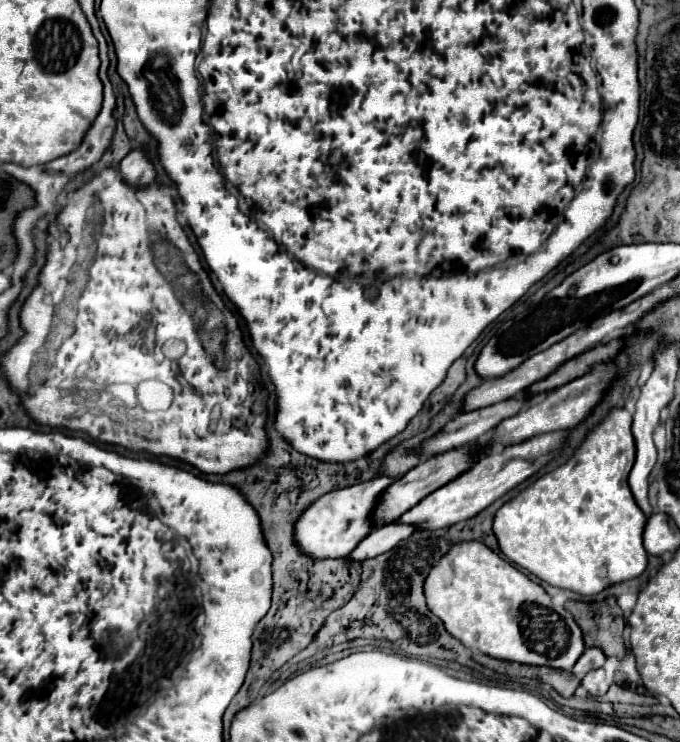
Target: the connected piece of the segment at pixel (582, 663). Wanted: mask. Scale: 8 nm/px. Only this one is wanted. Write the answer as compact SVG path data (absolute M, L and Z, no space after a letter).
M585 648L585 652L581 654L581 658L577 660L577 664L573 666L573 674L581 680L587 672L601 668L605 662L605 654L601 648Z

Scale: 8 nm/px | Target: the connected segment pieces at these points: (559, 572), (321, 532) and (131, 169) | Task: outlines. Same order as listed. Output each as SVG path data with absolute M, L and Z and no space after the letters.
M625 408L609 410L609 414L587 432L581 446L565 464L531 482L495 512L493 532L501 552L511 562L519 564L551 586L567 588L583 596L593 596L603 588L635 578L645 570L647 552L643 548L643 528L647 518L637 506L627 484L635 462L631 420L633 416Z
M377 476L317 498L309 508L301 512L295 522L293 540L299 552L311 560L349 556L355 544L359 544L359 540L363 540L367 532L371 532L371 512L375 508L375 498L379 498L379 492L383 492L383 488L387 488L387 484L391 482L393 478L389 476Z
M135 148L131 150L121 162L119 162L121 176L129 184L151 184L157 176L155 166L151 164L145 148Z

